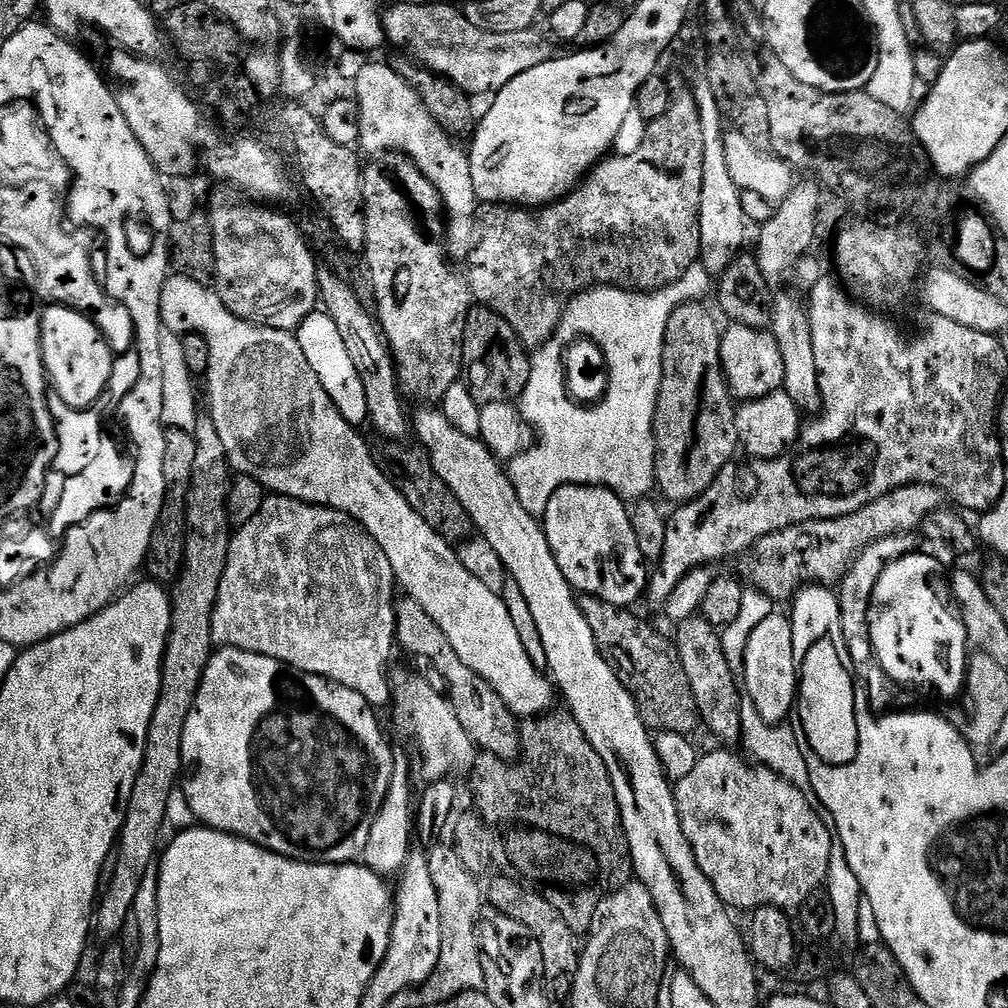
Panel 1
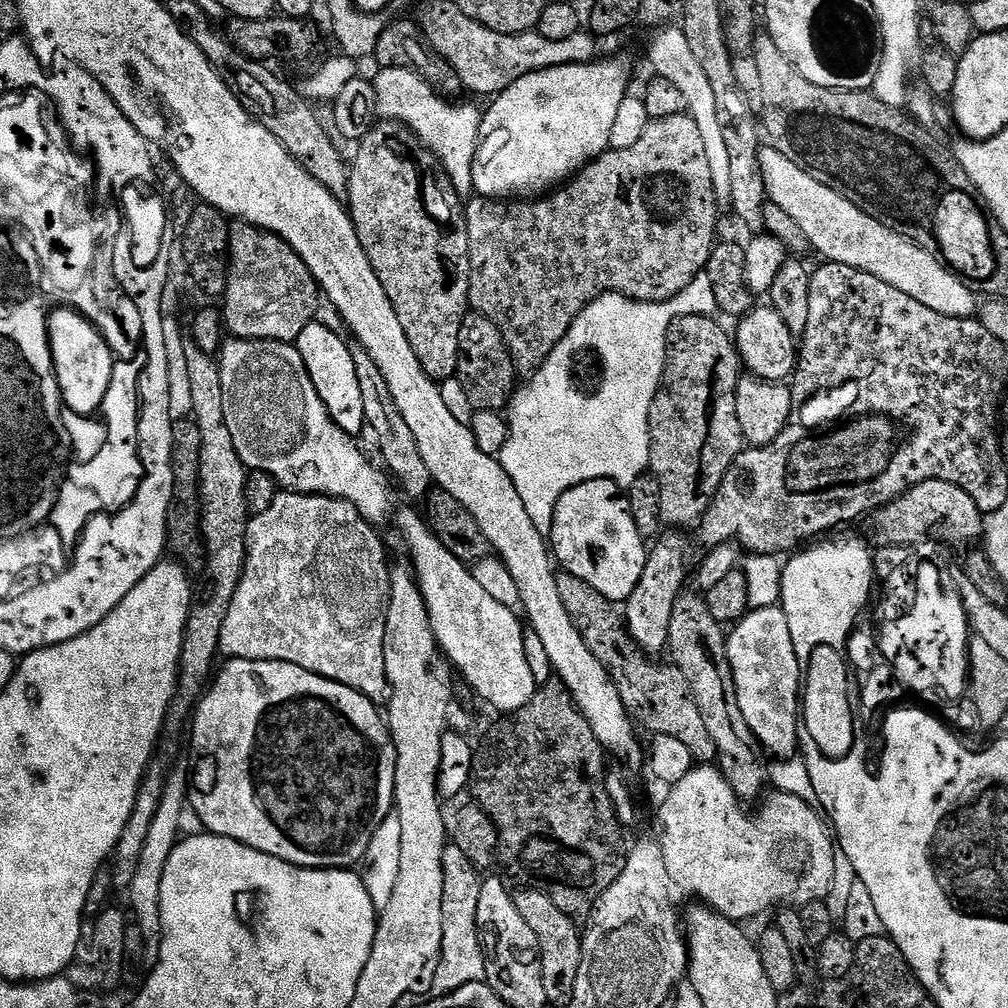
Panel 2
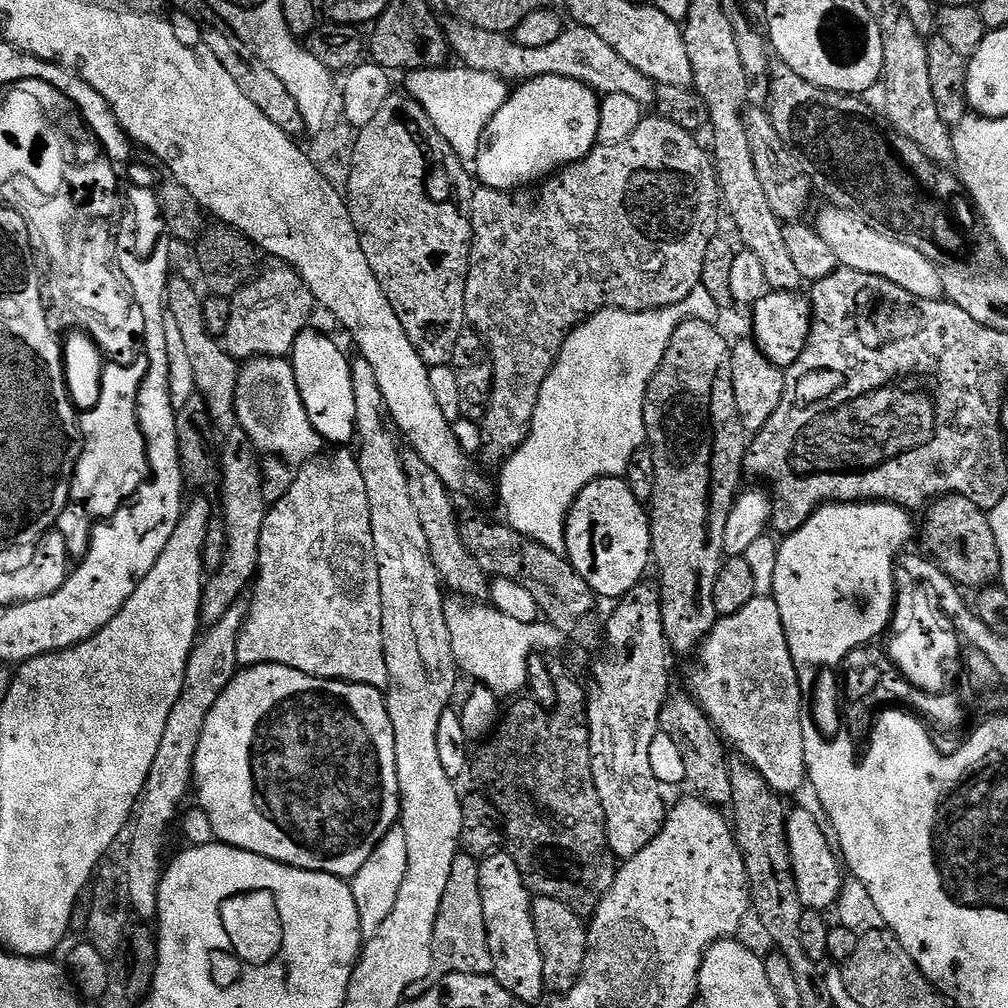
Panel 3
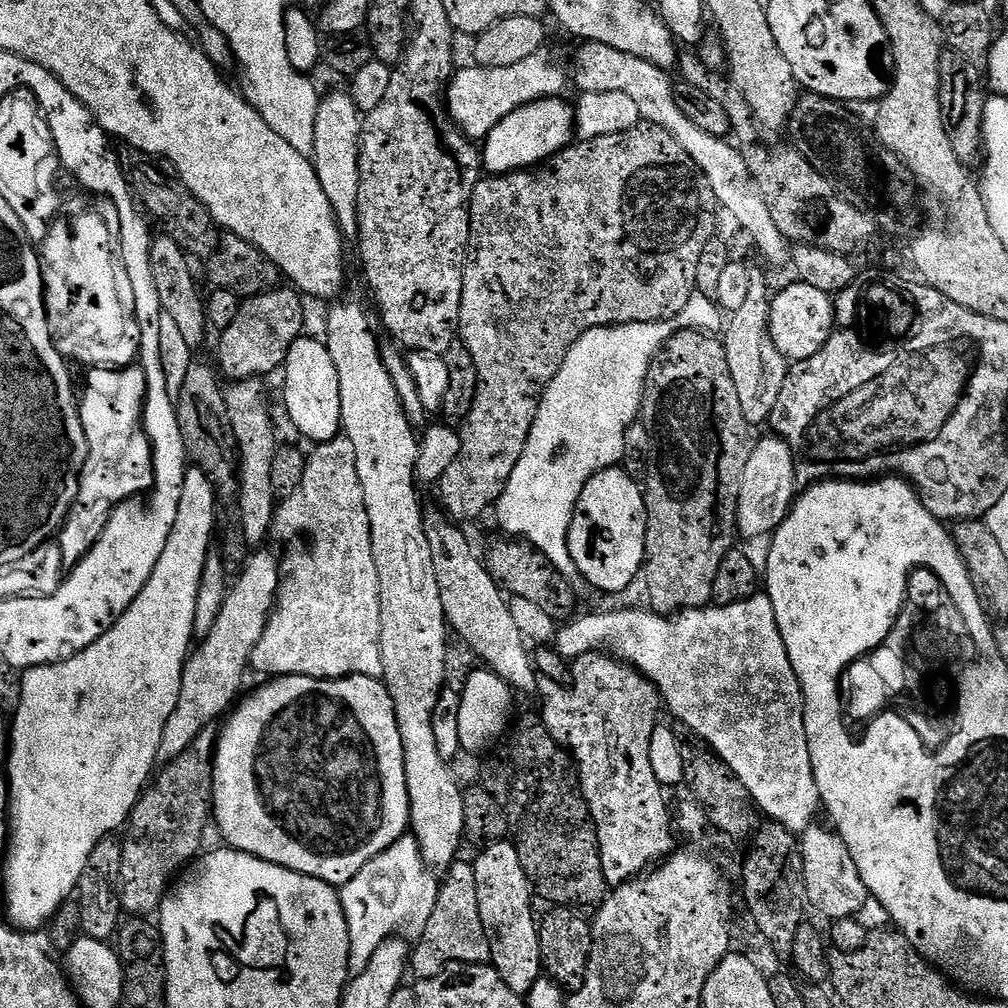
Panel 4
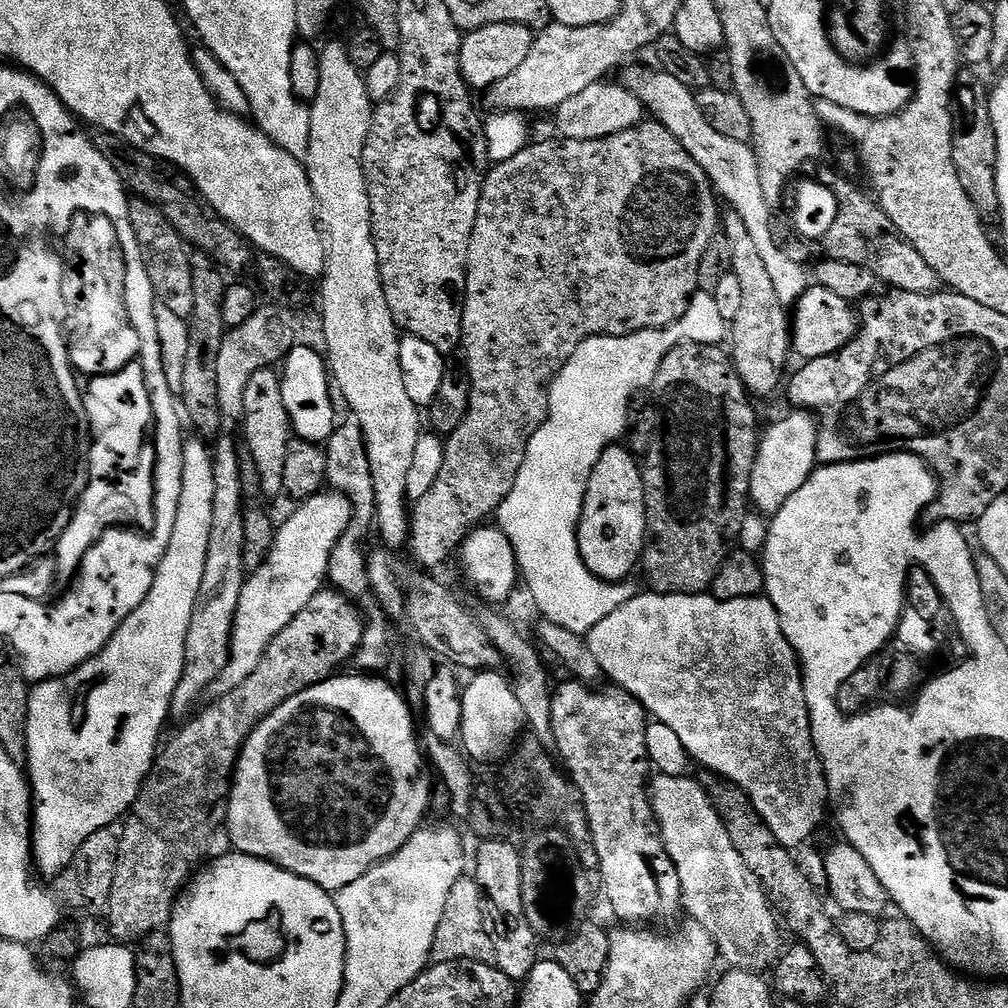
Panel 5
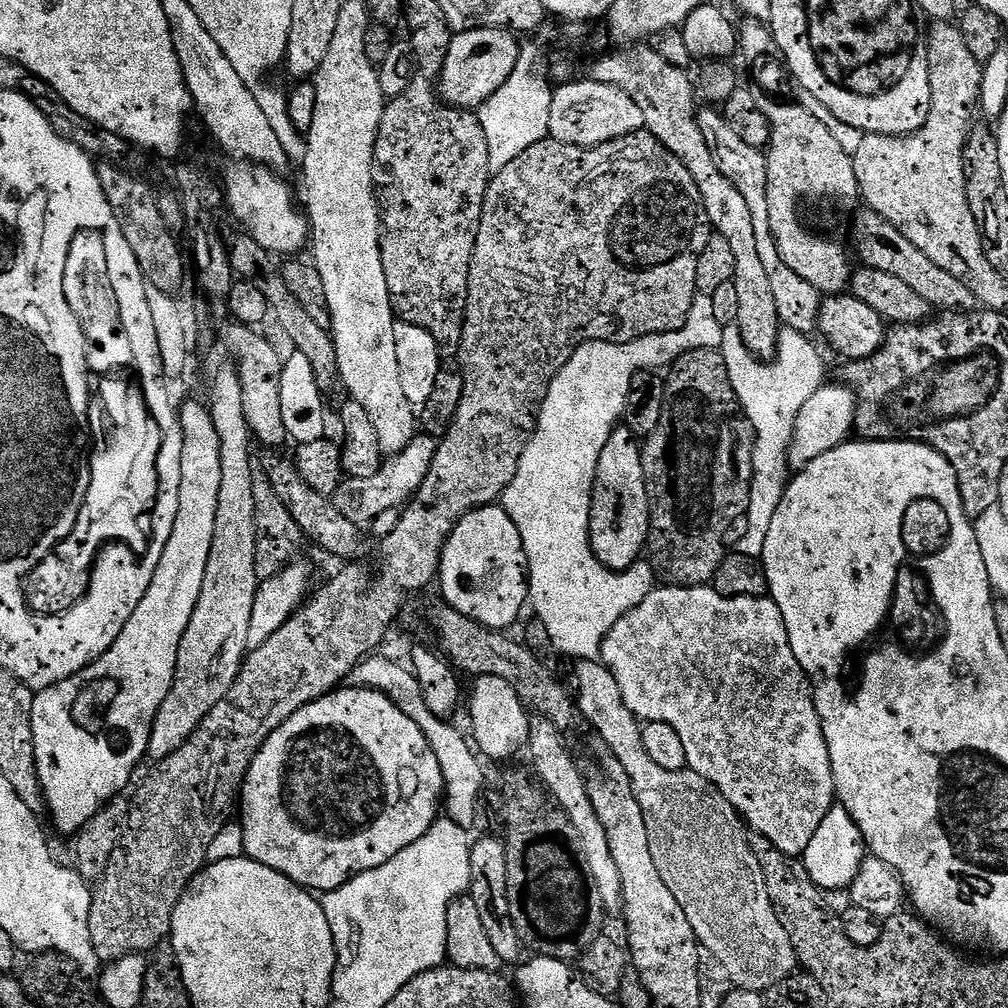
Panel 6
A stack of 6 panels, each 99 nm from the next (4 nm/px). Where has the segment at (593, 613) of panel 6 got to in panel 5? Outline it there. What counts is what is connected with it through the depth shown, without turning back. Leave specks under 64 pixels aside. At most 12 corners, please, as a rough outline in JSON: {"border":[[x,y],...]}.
{"border":[[725,327],[589,336],[498,513],[543,619],[586,634],[638,594],[580,556],[584,491],[666,354]]}

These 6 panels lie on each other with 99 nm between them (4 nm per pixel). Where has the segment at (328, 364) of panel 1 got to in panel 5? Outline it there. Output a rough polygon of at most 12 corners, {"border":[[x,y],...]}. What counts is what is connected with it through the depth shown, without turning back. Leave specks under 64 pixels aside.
{"border":[[304,342],[282,361],[282,404],[299,439],[338,423],[325,357]]}

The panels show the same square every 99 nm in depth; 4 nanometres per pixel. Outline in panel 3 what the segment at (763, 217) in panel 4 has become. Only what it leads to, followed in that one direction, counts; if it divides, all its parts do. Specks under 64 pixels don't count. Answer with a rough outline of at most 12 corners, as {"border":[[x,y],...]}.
{"border":[[457,19],[448,46],[463,67],[509,82],[581,80],[604,96],[655,105],[658,85],[594,30],[550,46]]}

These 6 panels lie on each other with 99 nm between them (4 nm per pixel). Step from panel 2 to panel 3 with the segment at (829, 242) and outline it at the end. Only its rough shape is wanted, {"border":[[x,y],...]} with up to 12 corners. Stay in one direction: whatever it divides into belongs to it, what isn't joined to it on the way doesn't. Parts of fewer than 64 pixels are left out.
{"border":[[822,209],[820,236],[843,267],[918,298],[944,296],[937,265],[859,211]]}

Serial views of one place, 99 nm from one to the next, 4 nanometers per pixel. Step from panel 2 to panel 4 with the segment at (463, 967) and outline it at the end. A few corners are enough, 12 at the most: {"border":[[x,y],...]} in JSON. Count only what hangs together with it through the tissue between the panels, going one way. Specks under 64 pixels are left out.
{"border":[[453,863],[410,956],[416,980],[487,964],[472,864]]}

